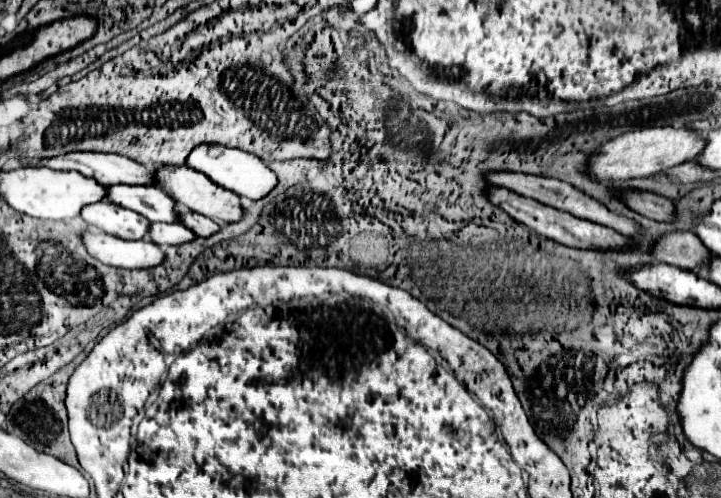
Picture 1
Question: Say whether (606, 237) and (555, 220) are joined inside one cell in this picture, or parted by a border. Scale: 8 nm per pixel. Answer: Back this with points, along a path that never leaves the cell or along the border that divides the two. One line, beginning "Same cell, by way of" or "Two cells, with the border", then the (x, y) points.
Same cell, by way of (580, 233)

